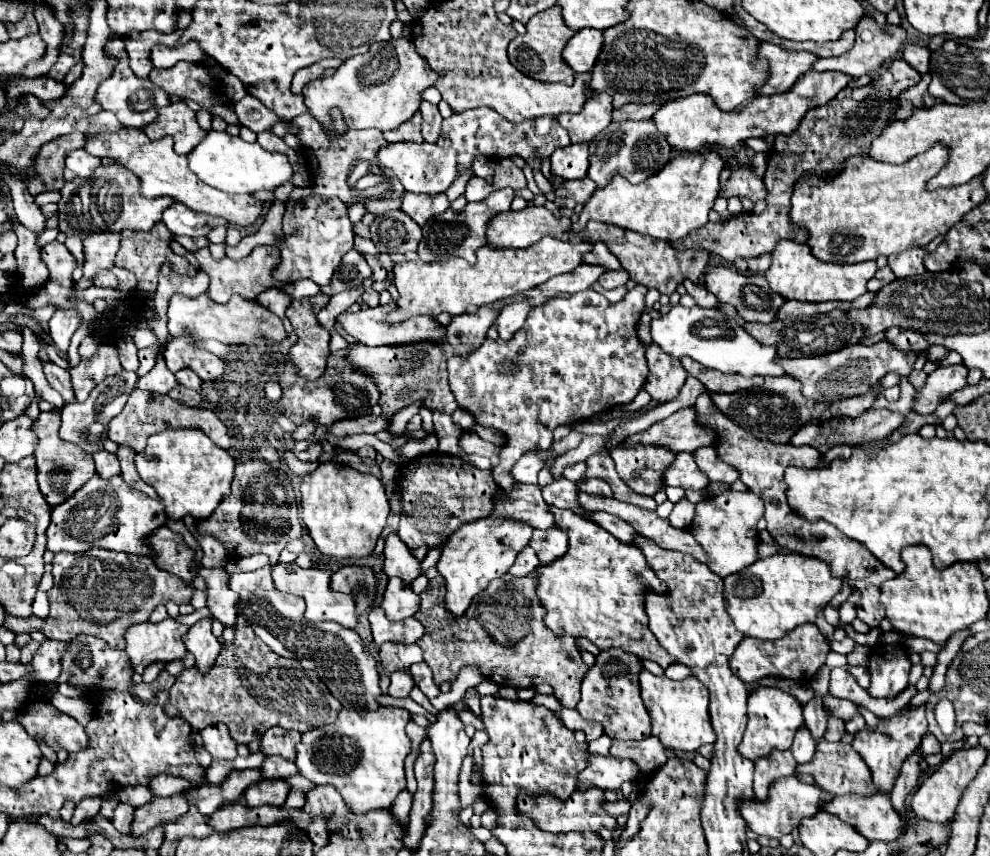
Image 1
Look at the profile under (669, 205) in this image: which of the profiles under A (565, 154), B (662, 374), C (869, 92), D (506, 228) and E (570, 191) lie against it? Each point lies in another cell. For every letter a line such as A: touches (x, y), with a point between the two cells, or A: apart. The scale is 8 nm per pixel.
A: apart
B: apart
C: touches (690, 231)
D: touches (573, 230)
E: touches (589, 198)

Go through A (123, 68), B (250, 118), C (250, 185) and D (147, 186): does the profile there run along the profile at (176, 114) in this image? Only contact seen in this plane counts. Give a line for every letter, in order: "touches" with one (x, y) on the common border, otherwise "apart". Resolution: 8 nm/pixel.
A: touches (157, 115)
B: apart
C: touches (197, 144)
D: touches (163, 136)

